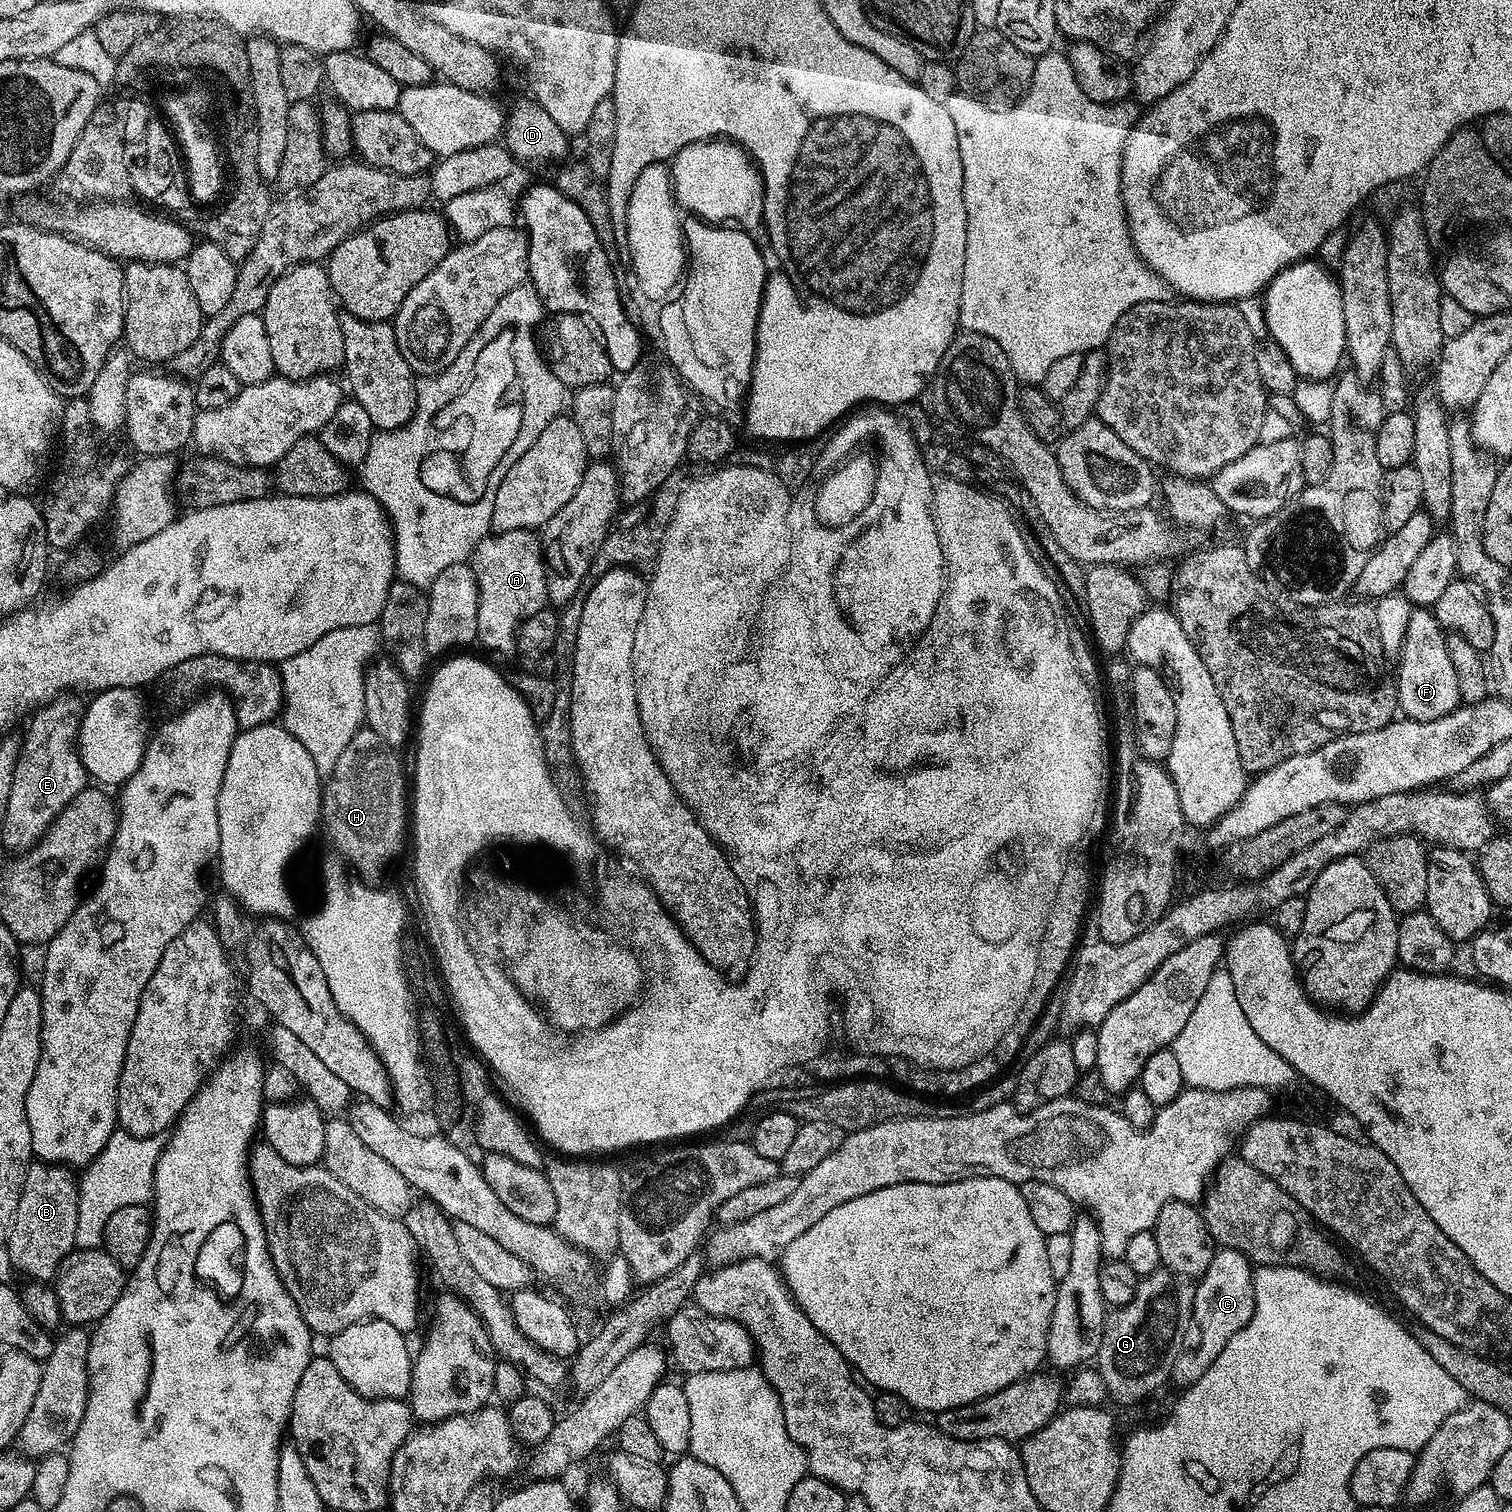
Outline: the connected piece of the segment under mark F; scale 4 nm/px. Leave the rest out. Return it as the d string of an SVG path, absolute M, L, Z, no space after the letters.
M1413 607L1398 660L1400 660L1400 669L1394 672L1396 702L1399 711L1407 719L1430 722L1461 707L1458 674L1454 670L1454 662L1450 662L1446 629L1440 625L1431 607Z

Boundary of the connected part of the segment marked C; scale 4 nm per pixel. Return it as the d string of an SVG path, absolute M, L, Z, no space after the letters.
M1220 1248L1214 1254L1206 1274L1195 1281L1194 1306L1192 1307L1192 1323L1194 1334L1184 1337L1178 1350L1178 1358L1174 1358L1174 1366L1170 1377L1177 1389L1183 1390L1189 1384L1198 1382L1206 1370L1210 1370L1214 1358L1222 1354L1222 1349L1242 1326L1246 1326L1254 1310L1254 1268L1250 1261L1236 1249Z

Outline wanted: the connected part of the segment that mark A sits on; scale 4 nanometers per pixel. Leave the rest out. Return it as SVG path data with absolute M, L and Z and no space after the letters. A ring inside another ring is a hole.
M532 530L489 534L476 547L470 563L478 582L476 640L492 652L515 653L516 632L521 622L549 603L548 569L541 537Z

